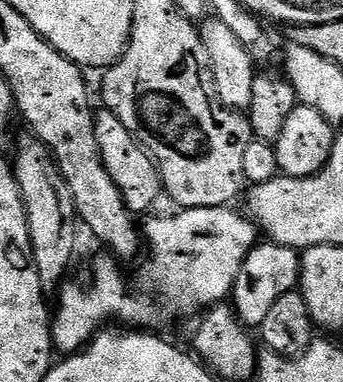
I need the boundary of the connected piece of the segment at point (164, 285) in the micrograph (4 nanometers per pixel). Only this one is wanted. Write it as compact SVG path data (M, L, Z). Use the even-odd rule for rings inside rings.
M199 207L173 211L177 213L170 217L150 216L150 221L143 225L143 237L147 242L149 258L146 259L134 285L121 274L121 269L117 266L118 258L113 255L105 255L107 257L101 257L94 263L93 278L89 285L80 285L72 279L62 284L56 298L57 309L55 305L55 312L51 317L54 346L60 352L62 349L62 354L72 355L84 349L110 323L124 323L145 331L161 331L164 325L171 324L178 317L196 318L202 311L220 306L224 302L221 300L224 297L226 300L232 294L233 284L235 279L239 279L239 271L247 255L259 241L256 224L244 212L236 213L235 210L233 207Z

